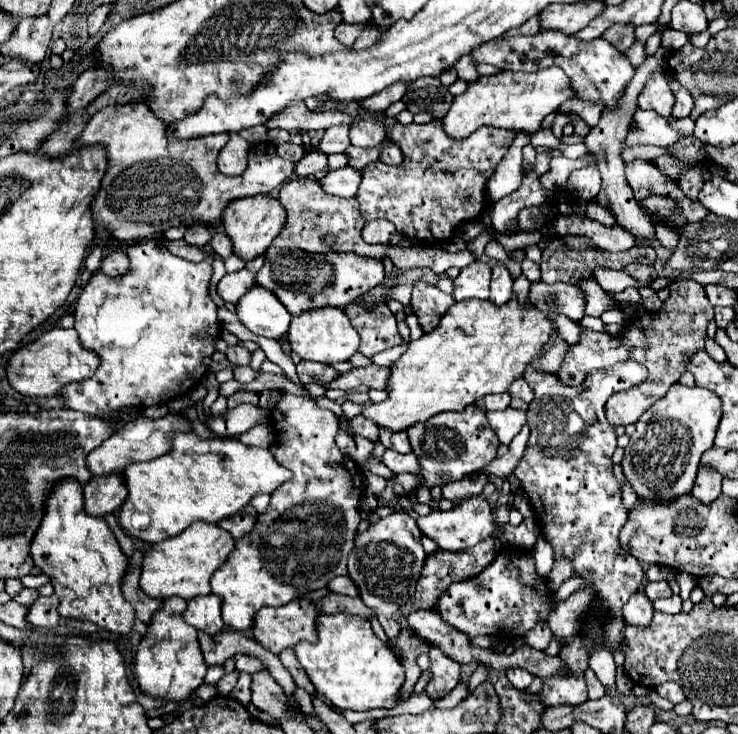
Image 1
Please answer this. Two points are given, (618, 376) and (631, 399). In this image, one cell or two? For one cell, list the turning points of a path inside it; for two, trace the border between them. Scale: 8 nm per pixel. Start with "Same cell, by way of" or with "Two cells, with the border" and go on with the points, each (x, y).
Two cells, with the border (647, 371), (647, 380), (629, 390), (614, 394), (607, 401), (605, 409)

